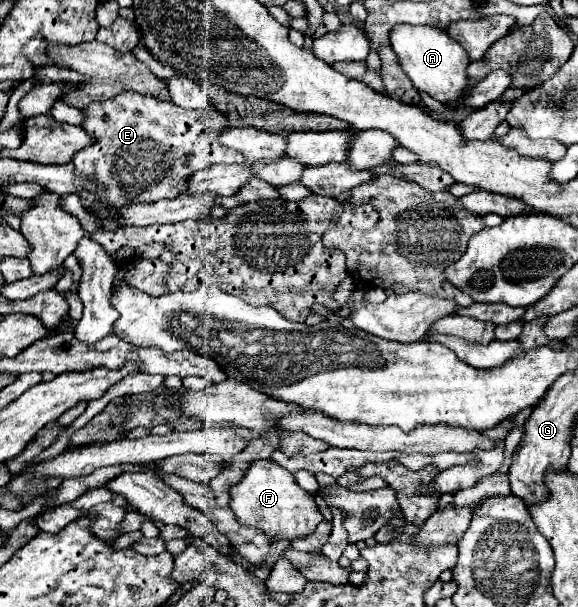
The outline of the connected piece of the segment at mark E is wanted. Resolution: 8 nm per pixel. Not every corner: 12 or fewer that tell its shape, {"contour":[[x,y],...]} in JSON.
{"contour":[[138,92],[82,108],[98,144],[72,160],[112,212],[176,198],[188,176],[244,162],[216,108]]}

